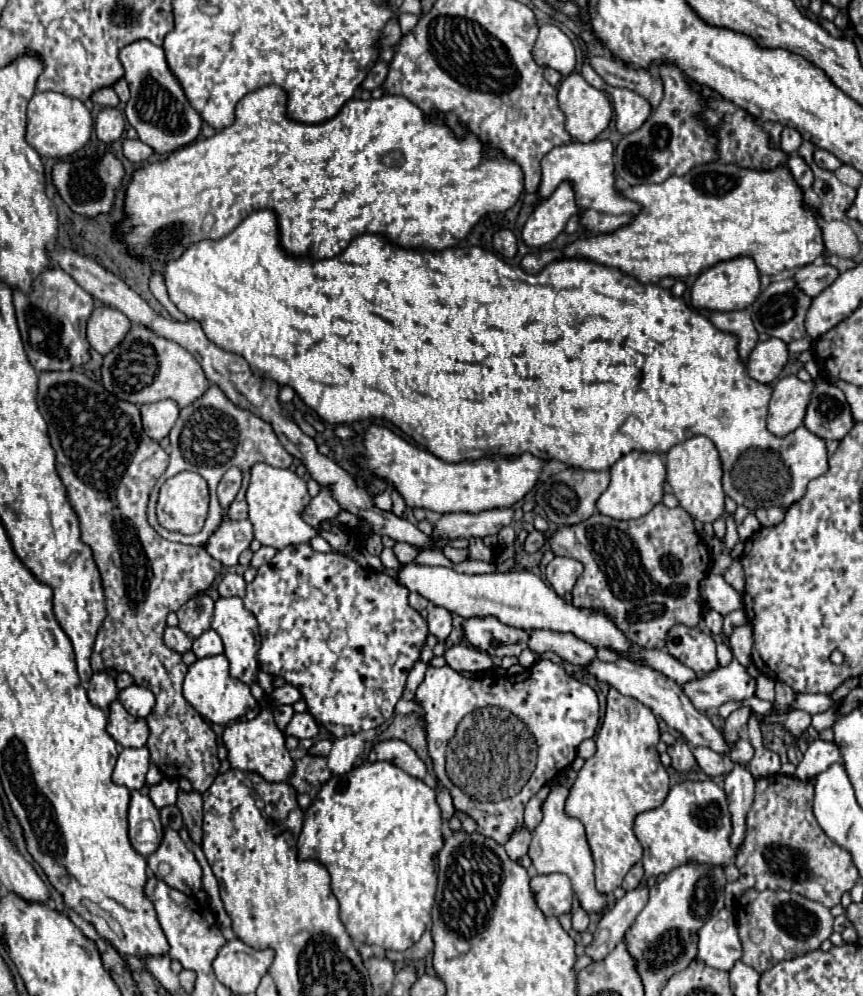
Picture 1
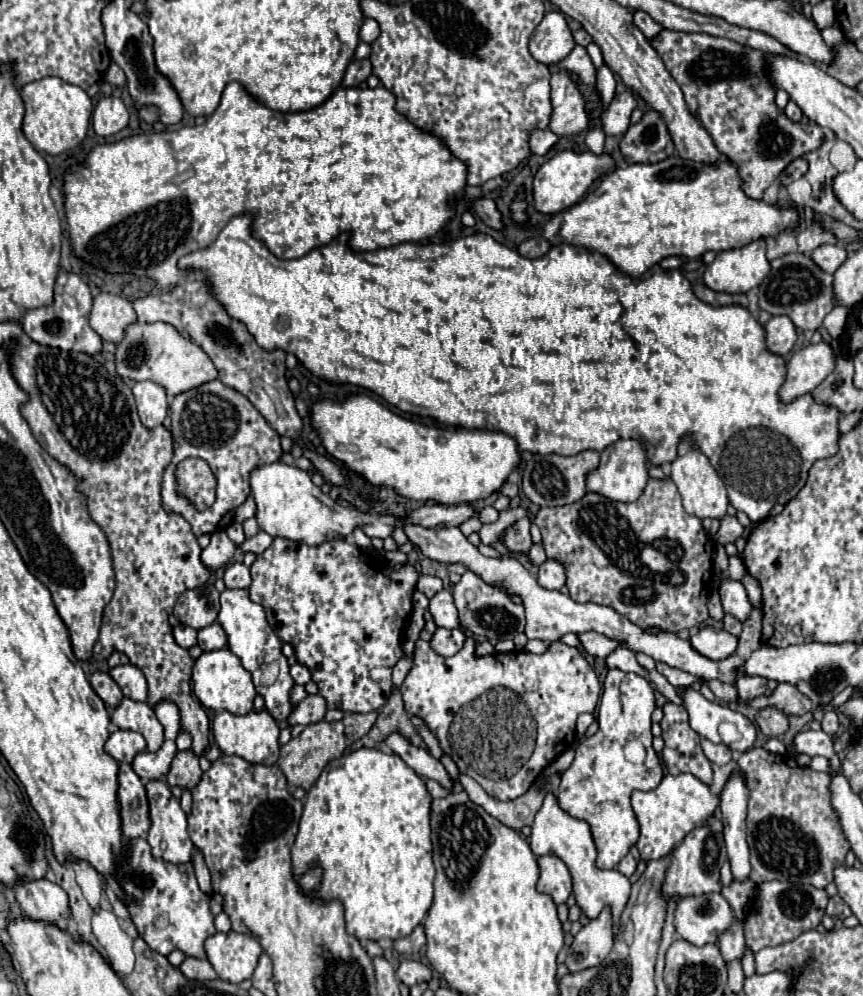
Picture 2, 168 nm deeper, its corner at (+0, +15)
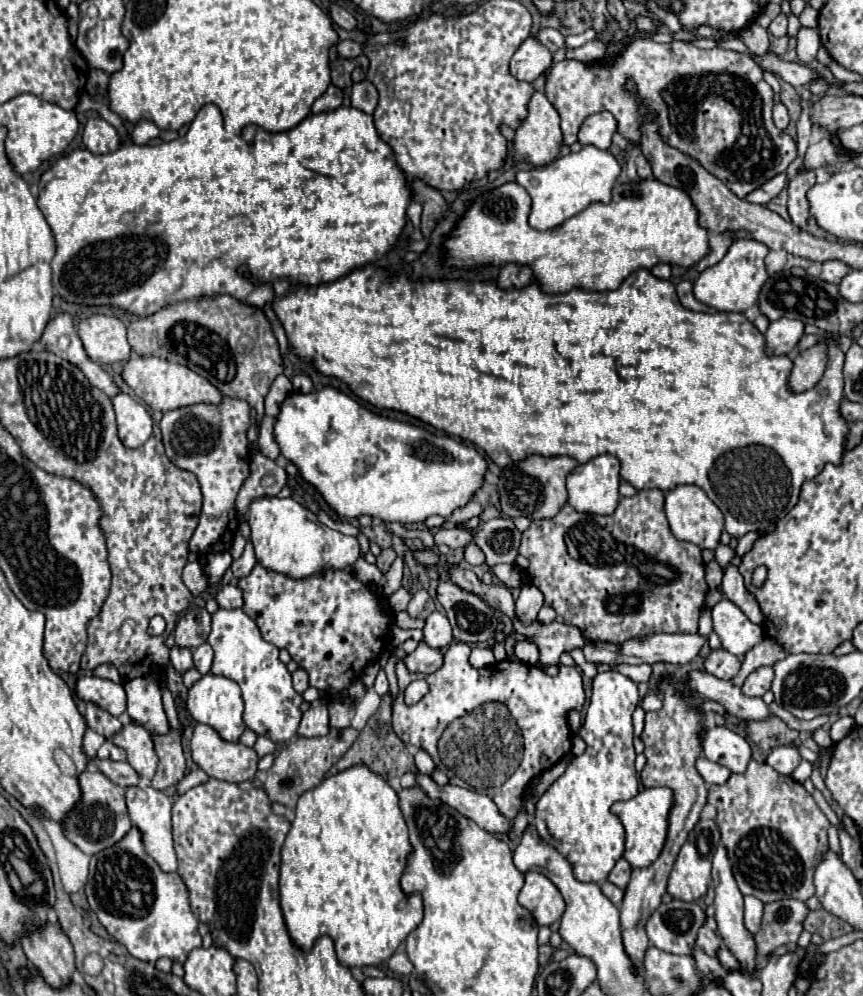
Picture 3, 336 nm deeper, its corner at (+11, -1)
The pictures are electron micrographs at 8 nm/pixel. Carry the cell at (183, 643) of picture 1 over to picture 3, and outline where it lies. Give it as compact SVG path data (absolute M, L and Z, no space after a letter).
M174 646L170 650L170 662L174 666L174 670L178 674L184 674L186 670L194 668L194 662L192 662L192 652L188 648L180 648L180 646Z

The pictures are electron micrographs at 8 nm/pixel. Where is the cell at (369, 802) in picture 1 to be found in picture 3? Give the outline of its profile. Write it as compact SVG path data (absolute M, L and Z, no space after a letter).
M356 766L306 790L298 798L296 818L284 840L280 864L280 908L294 946L310 950L318 936L330 936L338 962L346 968L386 962L398 944L420 924L424 910L420 894L406 896L400 888L408 852L412 852L412 846L408 844L408 828L398 808L398 796L382 776Z

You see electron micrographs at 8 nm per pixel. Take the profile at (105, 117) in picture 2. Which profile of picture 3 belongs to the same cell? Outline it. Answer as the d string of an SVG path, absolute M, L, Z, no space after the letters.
M102 118L88 120L82 132L82 140L86 150L90 150L92 154L110 154L120 148L118 132Z

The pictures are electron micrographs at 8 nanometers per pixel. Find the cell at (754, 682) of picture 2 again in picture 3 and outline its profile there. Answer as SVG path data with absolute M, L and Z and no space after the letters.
M760 666L746 678L742 692L748 696L764 696L764 692L770 690L772 678L774 678L772 666Z

